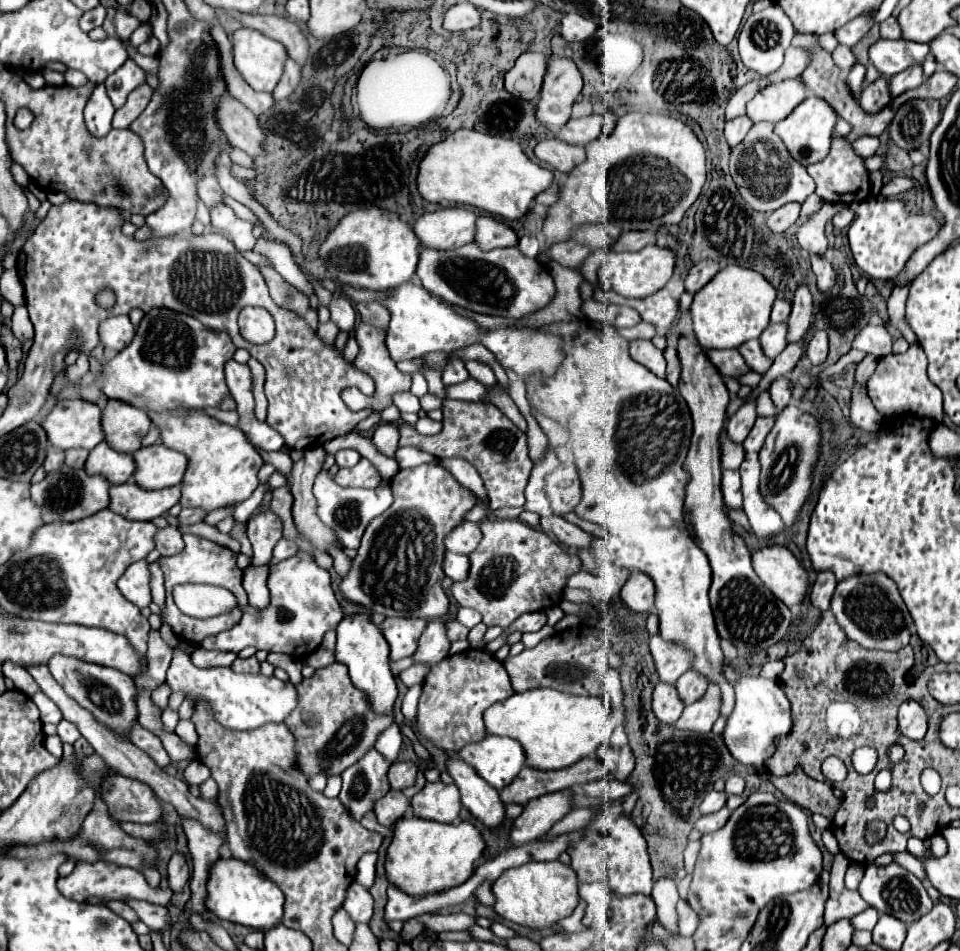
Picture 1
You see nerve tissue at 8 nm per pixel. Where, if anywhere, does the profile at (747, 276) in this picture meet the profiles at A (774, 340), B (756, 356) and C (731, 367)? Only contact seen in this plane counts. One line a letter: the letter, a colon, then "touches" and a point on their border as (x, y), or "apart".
A: touches (762, 331)
B: touches (746, 341)
C: touches (721, 348)

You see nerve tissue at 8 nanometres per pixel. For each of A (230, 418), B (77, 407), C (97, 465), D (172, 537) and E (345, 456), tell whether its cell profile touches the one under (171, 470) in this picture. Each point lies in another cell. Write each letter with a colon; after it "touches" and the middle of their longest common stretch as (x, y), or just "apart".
A: apart
B: apart
C: touches (135, 465)
D: apart
E: apart

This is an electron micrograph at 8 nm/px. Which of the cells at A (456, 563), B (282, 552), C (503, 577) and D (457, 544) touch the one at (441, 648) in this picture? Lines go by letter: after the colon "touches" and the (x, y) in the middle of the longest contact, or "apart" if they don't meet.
A: apart
B: apart
C: apart
D: apart

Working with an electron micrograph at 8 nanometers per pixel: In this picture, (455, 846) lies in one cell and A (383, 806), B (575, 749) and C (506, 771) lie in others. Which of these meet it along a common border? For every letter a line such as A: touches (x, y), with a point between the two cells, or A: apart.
A: touches (399, 818)
B: apart
C: apart

